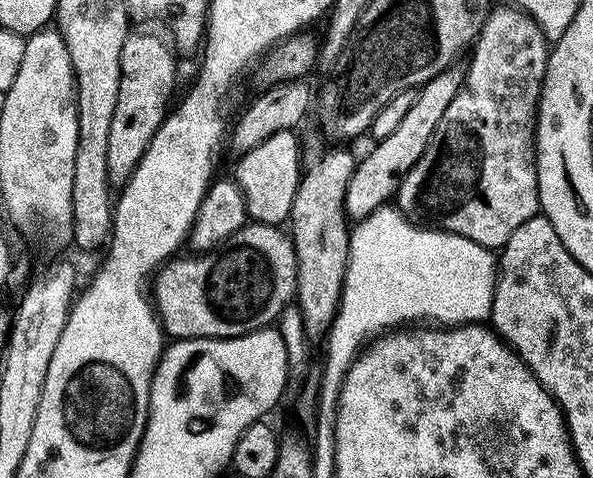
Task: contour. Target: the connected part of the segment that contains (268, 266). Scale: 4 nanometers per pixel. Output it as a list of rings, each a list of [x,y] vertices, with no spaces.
[[[249,221],[242,229],[238,229],[228,238],[228,242],[221,243],[219,247],[213,247],[211,251],[203,253],[191,253],[185,259],[173,257],[161,266],[154,275],[154,306],[157,316],[162,324],[162,330],[169,340],[178,339],[229,339],[230,337],[242,337],[251,331],[261,331],[264,327],[272,327],[279,320],[281,313],[296,298],[296,246],[292,244],[287,234],[280,232],[279,226],[270,223],[257,223]]]

